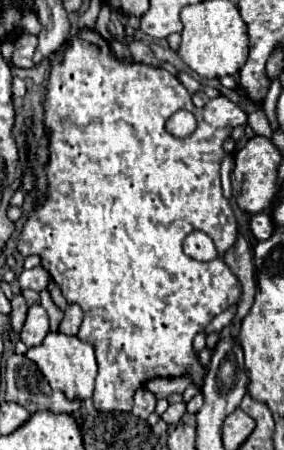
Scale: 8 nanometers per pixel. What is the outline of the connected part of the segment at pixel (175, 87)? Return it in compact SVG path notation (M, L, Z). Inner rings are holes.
M89 29L77 31L69 39L69 45L67 45L65 55L61 57L61 61L51 65L49 91L47 91L47 99L45 99L45 125L51 133L51 137L49 137L51 153L49 153L49 165L47 165L49 193L47 193L47 199L41 201L37 205L37 209L29 215L17 245L19 245L19 251L25 257L39 255L41 261L43 261L43 267L51 271L55 283L61 287L61 293L65 295L67 303L77 303L85 313L85 319L83 319L83 325L81 325L77 337L85 343L91 343L95 347L95 353L97 353L99 375L97 375L95 393L93 393L95 409L99 409L99 411L125 411L125 413L131 411L135 391L141 385L145 385L149 379L155 379L155 377L189 377L197 387L201 387L203 377L205 377L205 367L201 365L199 355L193 349L193 337L199 331L203 331L215 315L219 315L227 307L239 303L241 283L235 277L235 273L225 265L225 261L221 257L217 257L213 261L207 261L207 263L201 263L201 261L195 261L189 255L185 255L183 253L183 239L191 231L203 231L213 239L219 255L223 255L227 249L233 247L233 243L237 239L237 221L235 221L235 215L233 215L233 209L231 209L229 201L223 197L219 169L221 169L221 161L225 157L225 151L223 151L225 139L229 139L229 135L235 127L245 125L245 123L247 123L247 115L233 101L229 101L227 97L209 99L203 109L197 109L191 103L189 91L181 85L181 81L175 75L171 75L169 71L165 71L163 67L117 61L111 53L109 43L97 31L89 31ZM179 109L193 111L193 115L197 117L197 129L185 139L177 139L165 129L167 119Z

